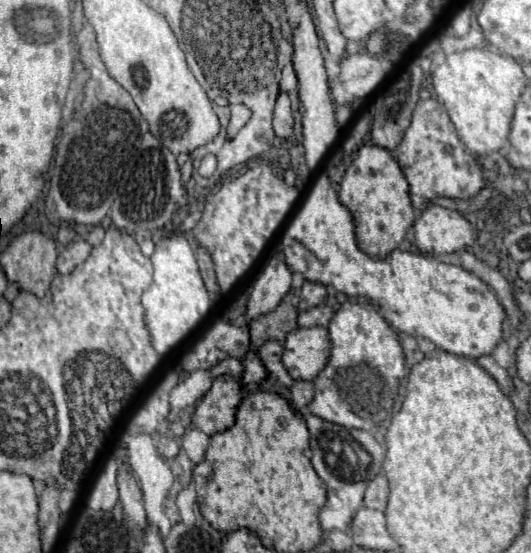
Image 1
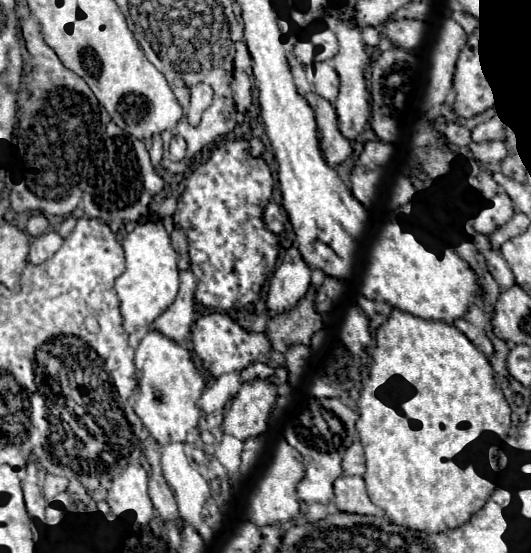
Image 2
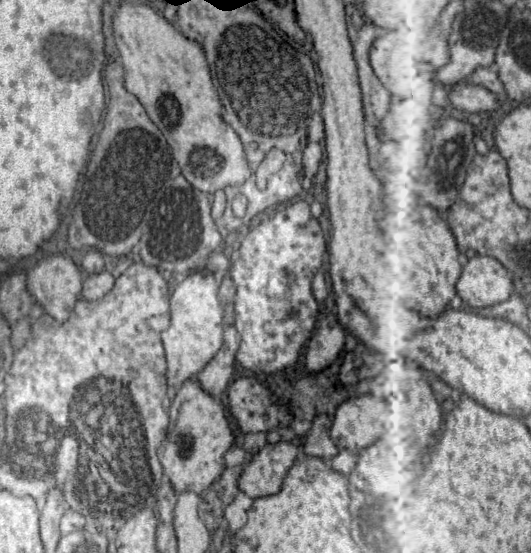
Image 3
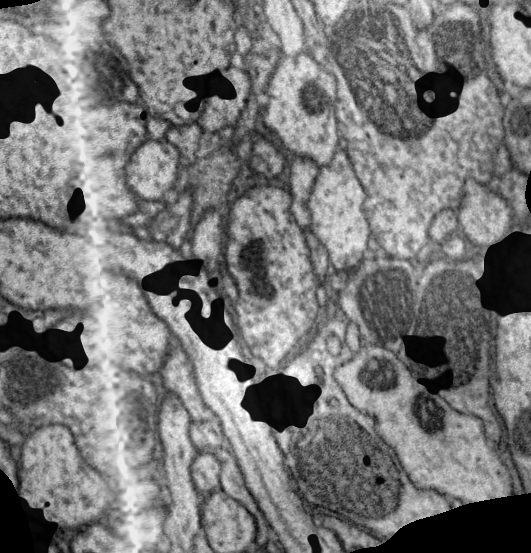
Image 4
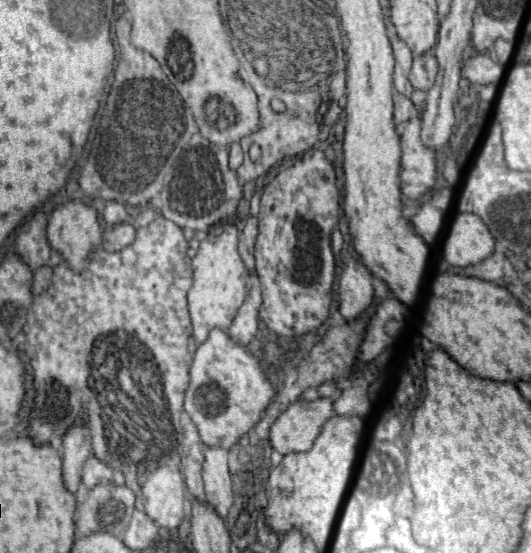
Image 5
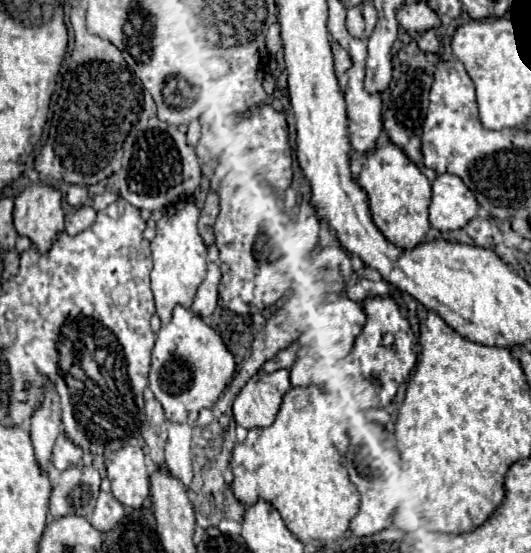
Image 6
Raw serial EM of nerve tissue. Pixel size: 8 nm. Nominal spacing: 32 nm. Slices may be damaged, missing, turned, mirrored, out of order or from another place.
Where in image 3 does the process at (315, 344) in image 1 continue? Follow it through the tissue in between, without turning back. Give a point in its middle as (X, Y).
(356, 425)

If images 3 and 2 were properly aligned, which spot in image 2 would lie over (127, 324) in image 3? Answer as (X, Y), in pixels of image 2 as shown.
(80, 278)

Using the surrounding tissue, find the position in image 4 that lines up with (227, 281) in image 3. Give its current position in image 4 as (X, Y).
(320, 265)

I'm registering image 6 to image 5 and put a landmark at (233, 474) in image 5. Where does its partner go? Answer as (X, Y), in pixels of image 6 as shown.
(196, 452)

